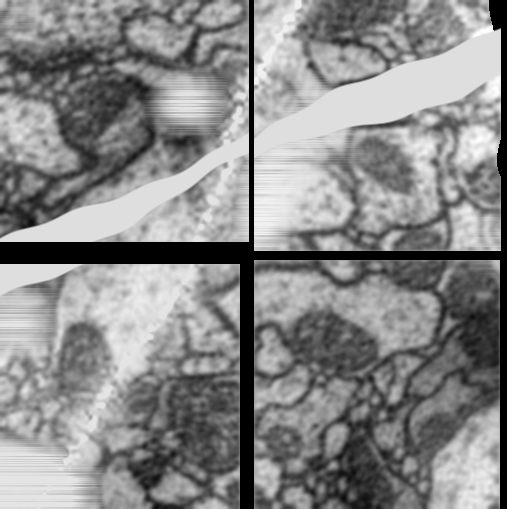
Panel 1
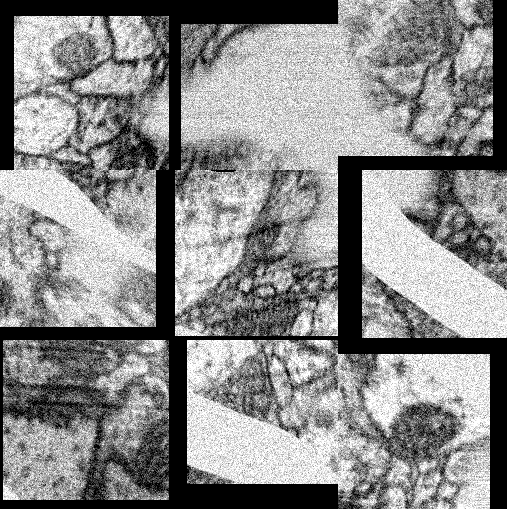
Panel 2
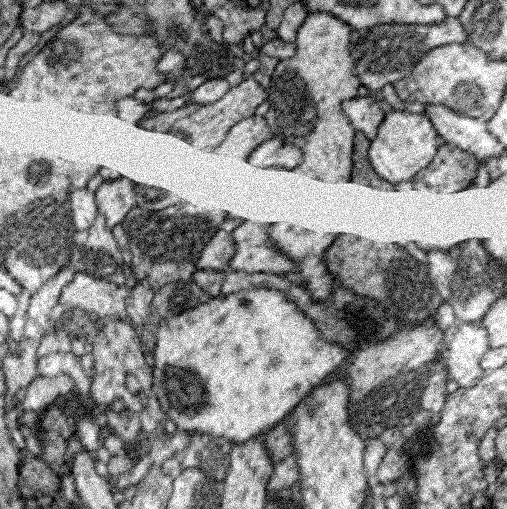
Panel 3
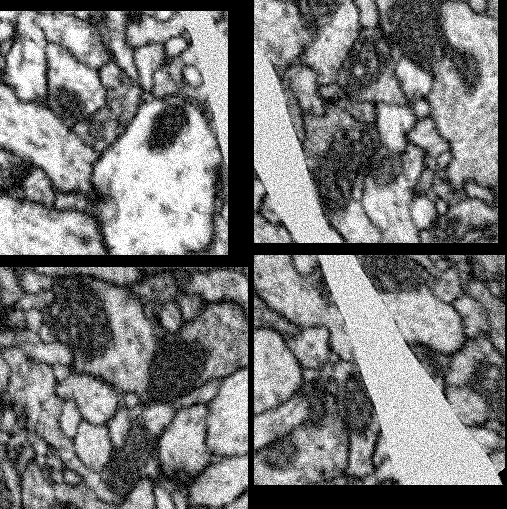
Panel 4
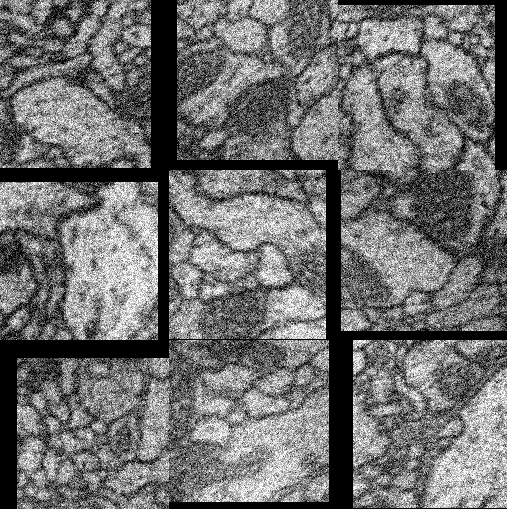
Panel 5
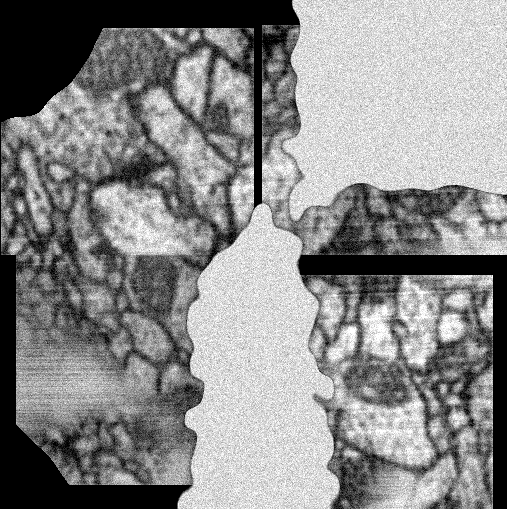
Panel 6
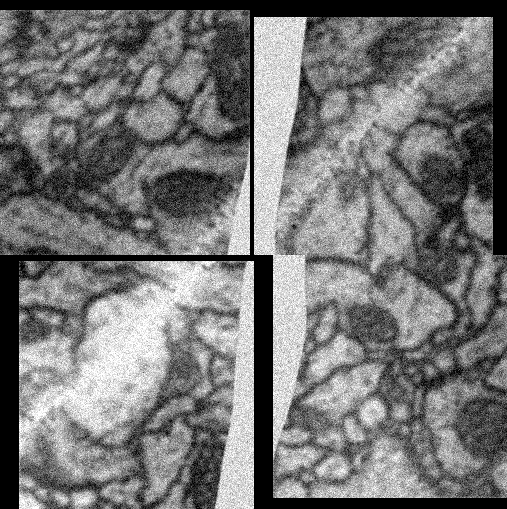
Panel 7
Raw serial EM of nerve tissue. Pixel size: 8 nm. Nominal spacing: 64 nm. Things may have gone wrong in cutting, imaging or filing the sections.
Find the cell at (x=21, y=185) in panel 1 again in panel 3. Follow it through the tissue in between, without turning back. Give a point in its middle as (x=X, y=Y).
(x=285, y=474)

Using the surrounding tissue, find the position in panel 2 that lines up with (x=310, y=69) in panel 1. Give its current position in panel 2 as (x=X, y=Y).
(x=131, y=68)

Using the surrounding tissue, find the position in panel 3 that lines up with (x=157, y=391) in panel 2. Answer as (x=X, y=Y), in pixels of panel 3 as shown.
(x=430, y=353)

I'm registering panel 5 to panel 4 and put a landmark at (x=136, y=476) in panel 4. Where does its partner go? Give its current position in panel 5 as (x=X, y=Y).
(x=320, y=17)

